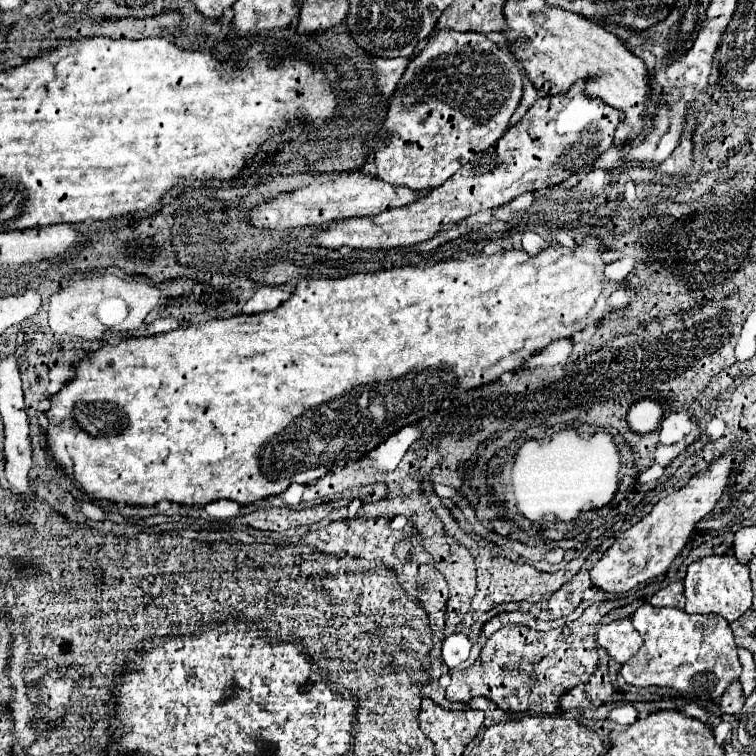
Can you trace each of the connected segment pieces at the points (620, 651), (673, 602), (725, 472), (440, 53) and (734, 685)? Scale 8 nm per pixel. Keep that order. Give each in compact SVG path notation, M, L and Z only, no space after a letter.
M615 620L607 626L601 626L597 632L597 644L603 646L611 658L615 658L619 664L625 664L631 656L637 654L637 650L643 644L643 638L633 628L631 620Z
M673 582L667 588L659 590L651 598L651 606L673 606L673 608L683 608L685 606L685 596L683 596L683 582Z
M727 452L725 456L713 460L713 464L709 466L707 472L693 476L685 488L659 500L653 506L651 514L647 514L639 524L635 524L633 528L623 532L613 542L613 546L603 554L603 558L595 564L595 568L591 570L593 586L597 586L603 592L621 594L641 582L647 582L647 580L663 574L665 566L669 568L673 558L689 542L689 538L695 530L695 524L705 514L709 514L713 510L713 506L717 504L717 500L721 498L721 494L727 486L731 468L733 468L731 456L733 456L733 452Z
M437 32L437 36L411 60L391 96L389 116L385 120L389 142L375 156L377 176L393 186L407 186L411 190L433 190L441 186L461 166L471 162L479 152L491 148L503 136L521 96L523 76L513 56L497 48L485 34Z
M735 680L729 684L729 688L725 690L725 694L721 698L721 712L723 714L739 714L743 704L745 704L745 696L741 690L741 682Z

